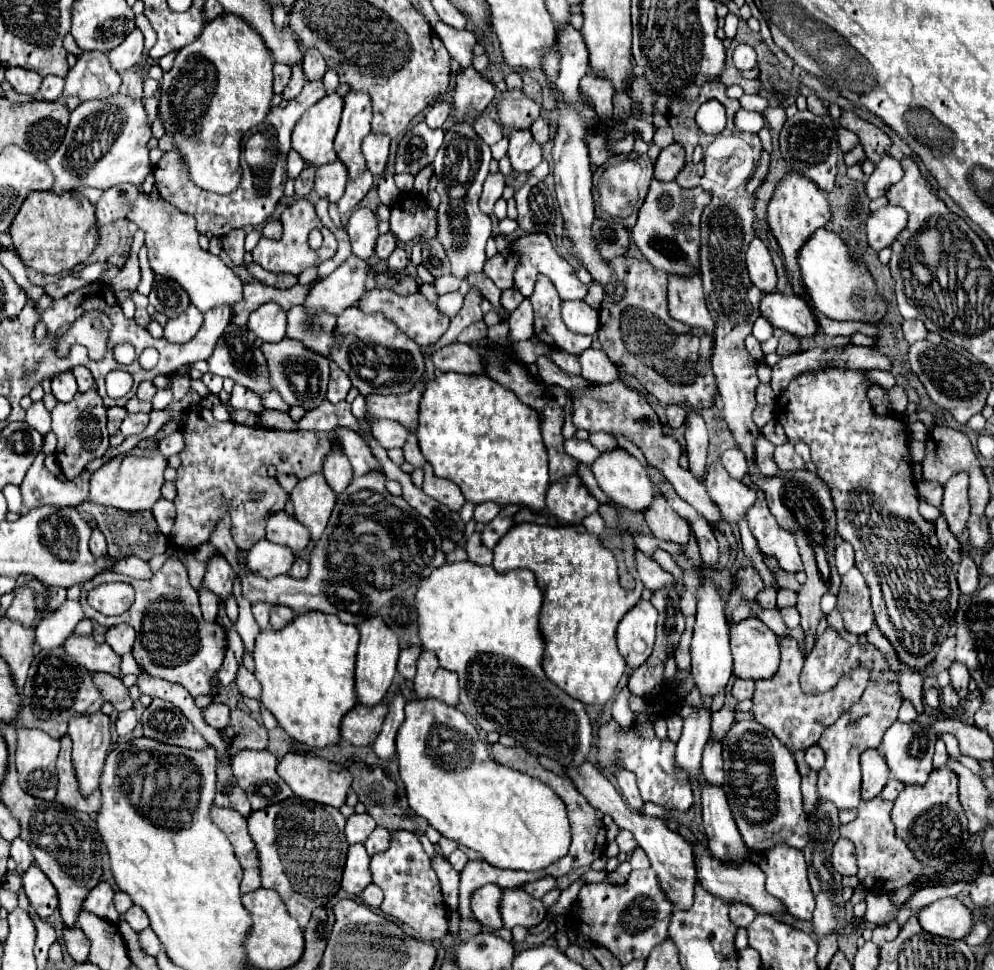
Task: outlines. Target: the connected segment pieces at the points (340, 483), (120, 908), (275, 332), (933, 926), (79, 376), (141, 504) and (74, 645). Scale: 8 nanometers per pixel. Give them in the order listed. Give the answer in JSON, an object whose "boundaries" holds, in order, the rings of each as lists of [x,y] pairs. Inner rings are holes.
{"boundaries":[[[[334,447],[330,457],[324,461],[324,477],[336,495],[344,493],[344,489],[348,487],[348,481],[352,481],[354,477],[348,459],[344,459],[338,447]]],[[[116,891],[116,895],[114,895],[114,905],[116,905],[116,911],[118,911],[120,915],[124,915],[126,909],[132,907],[132,899],[130,899],[126,893]]],[[[274,301],[264,303],[256,311],[252,311],[248,329],[262,343],[278,343],[286,333],[286,313]]],[[[938,899],[918,911],[918,921],[924,931],[946,939],[964,939],[972,931],[974,915],[958,899]]],[[[76,367],[76,369],[72,369],[72,373],[74,373],[76,381],[78,381],[78,391],[88,391],[88,389],[96,387],[94,377],[92,377],[92,373],[88,373],[86,367]]],[[[158,451],[144,455],[120,455],[106,461],[98,471],[90,477],[90,501],[100,505],[112,505],[124,511],[146,511],[160,499],[160,487],[164,483],[166,459],[160,457]]],[[[70,635],[64,641],[64,651],[88,671],[104,671],[114,677],[120,675],[120,655],[116,655],[110,645],[98,645],[94,635]]]]}

